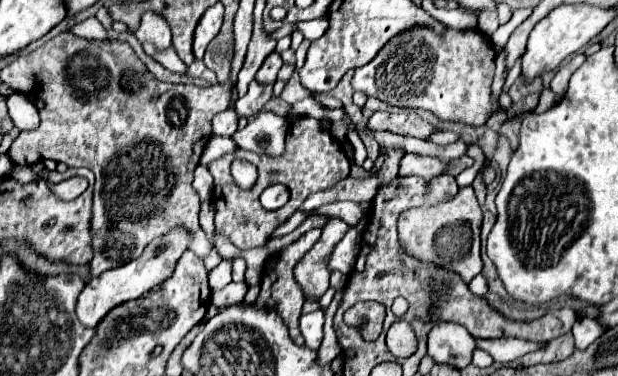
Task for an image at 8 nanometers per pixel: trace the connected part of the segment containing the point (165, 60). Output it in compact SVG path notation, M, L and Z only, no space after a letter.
M142 45L142 47L144 47L144 51L148 55L152 55L158 63L162 63L168 71L174 71L174 73L180 73L180 75L186 75L188 73L188 65L184 65L180 61L180 57L174 53L172 47L168 51L156 51L154 45Z

